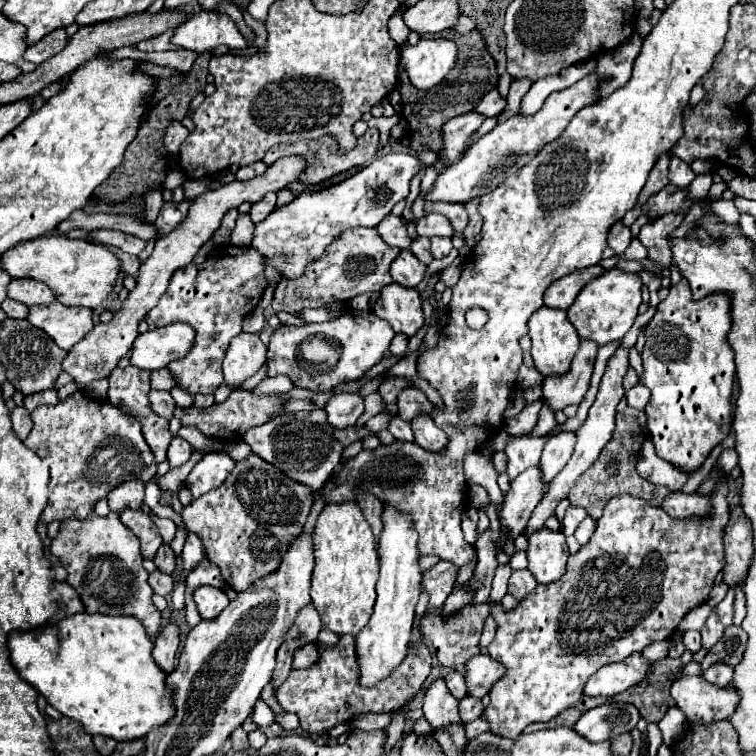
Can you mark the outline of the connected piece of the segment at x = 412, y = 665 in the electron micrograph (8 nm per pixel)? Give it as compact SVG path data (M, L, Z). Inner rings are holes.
M340 636L340 642L334 648L320 646L320 660L312 668L292 670L286 682L278 688L276 700L286 712L294 712L300 718L300 728L310 734L324 734L336 722L348 722L354 714L364 712L396 712L404 706L422 686L426 676L430 674L432 654L426 644L420 640L418 644L410 644L406 660L382 682L374 688L362 688L356 682L358 662L354 650L354 636Z

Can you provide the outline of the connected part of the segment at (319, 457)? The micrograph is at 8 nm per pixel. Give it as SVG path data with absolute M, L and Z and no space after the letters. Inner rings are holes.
M324 410L280 414L262 426L250 428L244 434L244 442L250 444L254 454L280 468L292 480L310 486L314 492L320 490L324 482L334 474L344 450L342 444L334 438L334 428L328 424Z

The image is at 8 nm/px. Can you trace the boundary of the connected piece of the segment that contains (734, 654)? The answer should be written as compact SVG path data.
M728 626L724 630L724 636L720 642L704 656L702 660L702 672L708 670L716 662L726 662L730 666L736 666L742 660L744 648L746 648L746 632L740 626Z

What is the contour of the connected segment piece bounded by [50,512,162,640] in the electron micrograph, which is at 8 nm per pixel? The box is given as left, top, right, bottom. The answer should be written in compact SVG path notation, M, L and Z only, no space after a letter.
M116 512L108 516L88 514L84 520L72 518L60 524L60 534L52 540L50 552L66 568L66 582L80 594L86 612L94 614L122 614L138 618L150 640L160 632L160 610L152 604L152 590L148 572L142 566L140 542L130 528L126 528Z

